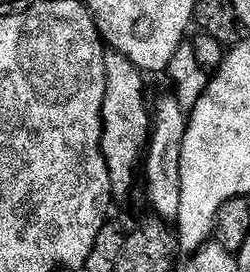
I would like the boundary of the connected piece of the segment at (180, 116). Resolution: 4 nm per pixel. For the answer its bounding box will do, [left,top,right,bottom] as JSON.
[144,95,188,223]

